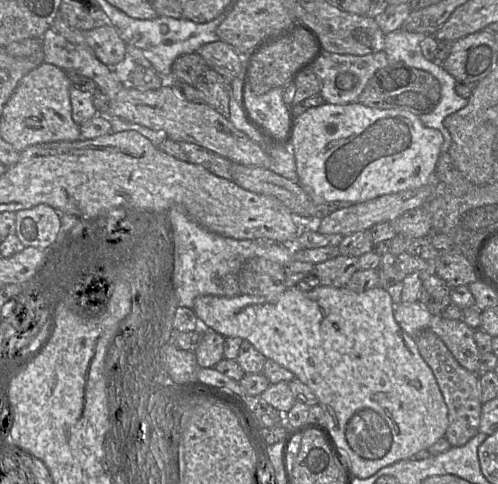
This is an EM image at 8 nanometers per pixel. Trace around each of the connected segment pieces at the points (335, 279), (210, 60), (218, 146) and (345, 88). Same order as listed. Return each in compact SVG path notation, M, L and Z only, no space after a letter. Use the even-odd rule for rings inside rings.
M338 255L337 257L315 264L313 272L317 275L320 285L329 287L345 287L351 276L358 270L358 258Z
M220 40L202 45L196 53L205 60L208 68L229 81L242 72L246 59L246 55L239 54L232 46Z
M165 84L156 90L139 90L124 86L116 97L108 102L107 116L119 117L152 130L162 130L168 139L194 143L232 163L265 169L270 167L269 155L246 134L237 130L229 119L206 103L186 100L172 84Z
M324 51L320 58L310 68L320 80L320 95L326 103L343 105L357 102L368 81L388 63L386 53L379 51L363 56L335 54Z

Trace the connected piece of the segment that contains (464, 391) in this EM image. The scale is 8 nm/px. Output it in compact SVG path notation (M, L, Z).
M429 328L413 338L421 357L431 368L448 408L448 426L444 438L452 447L463 446L479 432L482 409L479 375L462 367L443 341Z

